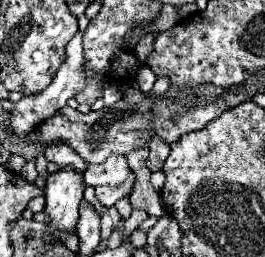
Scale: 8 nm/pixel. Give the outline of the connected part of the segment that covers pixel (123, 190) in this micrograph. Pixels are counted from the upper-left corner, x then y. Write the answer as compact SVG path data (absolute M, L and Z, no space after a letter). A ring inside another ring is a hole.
M129 172L127 180L123 184L119 184L119 186L97 186L95 196L101 202L101 206L111 208L111 206L115 206L115 202L125 198L133 190L133 184L135 184L135 174Z

